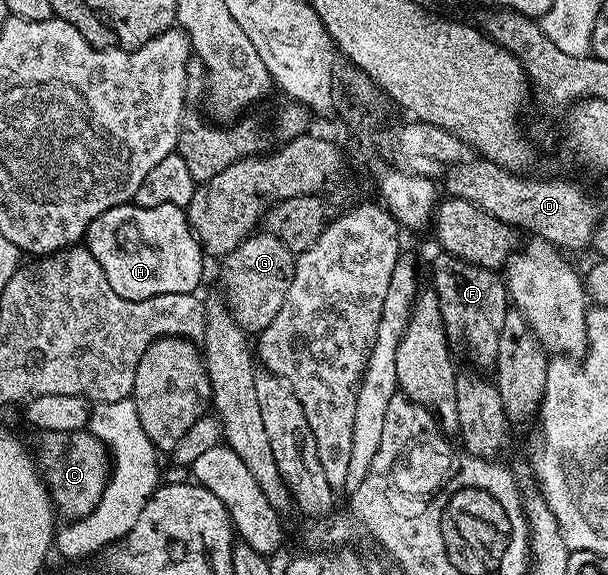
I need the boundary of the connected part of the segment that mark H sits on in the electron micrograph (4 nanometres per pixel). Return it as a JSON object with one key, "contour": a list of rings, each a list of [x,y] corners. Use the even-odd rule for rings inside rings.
{"contour":[[[128,203],[126,205],[113,207],[109,211],[97,215],[97,219],[93,219],[93,223],[89,223],[89,227],[85,234],[85,244],[87,249],[93,255],[93,259],[97,259],[97,263],[101,263],[101,271],[105,271],[105,279],[109,279],[109,287],[113,287],[113,291],[117,291],[117,295],[121,295],[121,299],[144,301],[150,297],[156,297],[157,295],[169,295],[170,293],[195,293],[196,290],[198,290],[199,280],[203,277],[203,261],[205,262],[205,254],[199,241],[196,240],[195,234],[191,232],[191,225],[187,222],[184,206],[181,205],[165,203],[161,207],[141,207],[134,203]]]}

